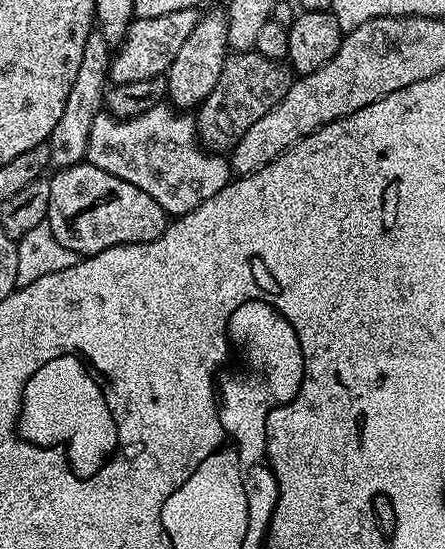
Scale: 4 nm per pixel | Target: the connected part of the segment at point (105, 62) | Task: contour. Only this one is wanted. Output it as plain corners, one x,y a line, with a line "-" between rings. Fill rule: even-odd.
93,29
90,37
86,37
86,49
82,51
82,62
78,65
78,74
74,77
74,85
70,85
70,97
66,97
66,105
62,109
62,117
58,117
58,125
54,125
54,133
48,139
48,148
52,154
52,167
73,167
75,163
85,162
88,154
88,138
90,125
94,117
101,114
104,107
104,96
109,86
108,65
112,62
113,52
98,29

